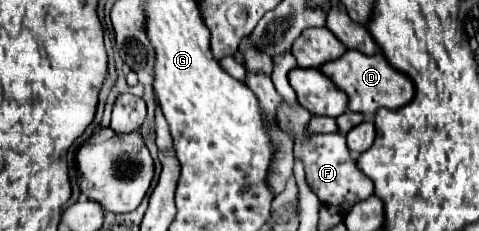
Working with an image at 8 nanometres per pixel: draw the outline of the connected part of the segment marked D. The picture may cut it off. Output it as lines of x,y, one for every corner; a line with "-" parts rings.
349,49
339,59
323,63
321,73
325,73
337,85
337,89
341,89
349,97
349,109
363,115
373,115
379,107
399,109
407,105
415,93
411,79
407,79
407,75
403,75
401,71
393,69
383,57
383,53
363,55
357,49

